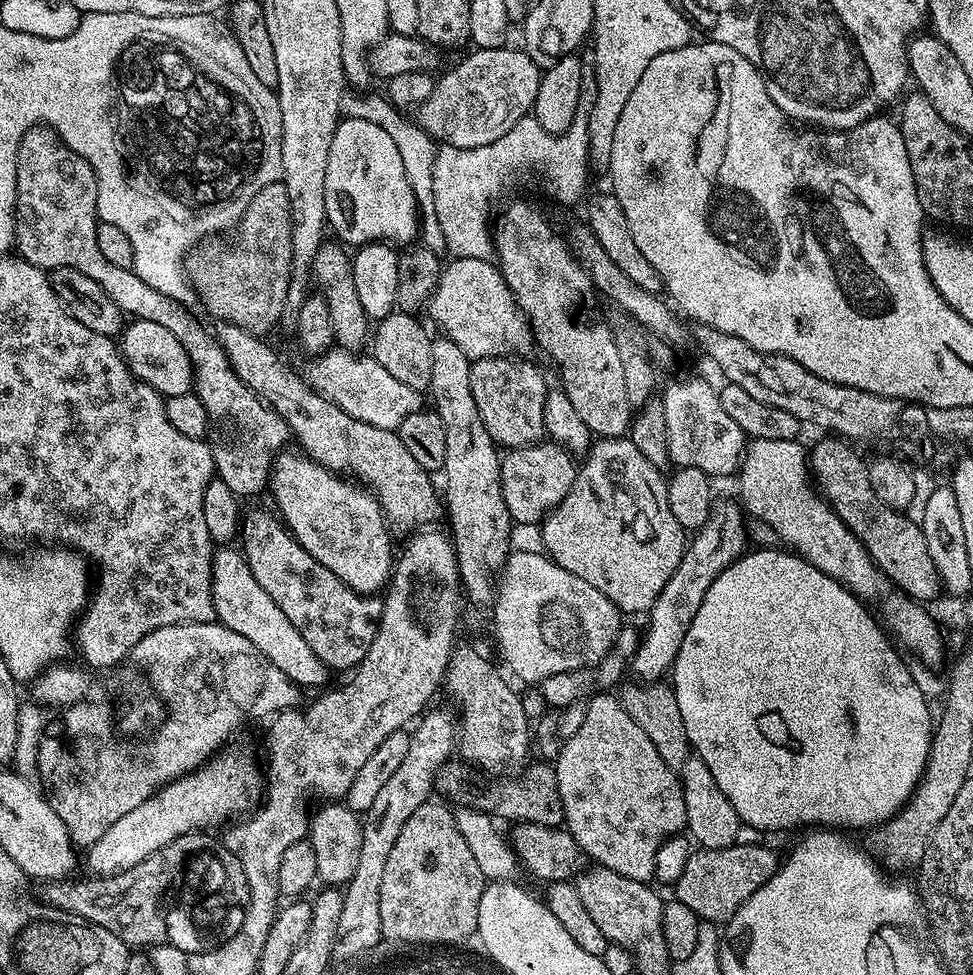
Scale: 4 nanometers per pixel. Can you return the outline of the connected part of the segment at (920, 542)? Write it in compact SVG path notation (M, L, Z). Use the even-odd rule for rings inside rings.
M832 434L825 435L823 438L825 440L818 441L813 448L810 448L810 472L824 499L836 512L836 516L842 518L842 522L860 539L862 546L866 546L870 558L881 572L905 596L910 596L917 602L929 602L928 600L934 599L936 595L941 595L940 575L930 558L928 543L920 526L911 521L903 511L886 506L886 502L882 502L882 498L878 498L878 494L874 494L874 486L870 482L868 473L869 461L863 460L852 449L855 447L849 441L837 438Z

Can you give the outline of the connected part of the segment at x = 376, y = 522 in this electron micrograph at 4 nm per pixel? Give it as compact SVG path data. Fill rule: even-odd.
M281 451L273 459L270 469L270 489L272 488L272 496L276 499L275 511L279 519L302 546L302 550L306 550L310 558L322 562L322 566L326 566L330 574L338 574L338 578L346 582L346 586L364 596L379 593L389 583L392 575L394 552L392 556L392 540L388 537L390 525L384 519L384 511L380 509L376 497L359 483L323 468L309 456L303 454L295 456L288 451Z

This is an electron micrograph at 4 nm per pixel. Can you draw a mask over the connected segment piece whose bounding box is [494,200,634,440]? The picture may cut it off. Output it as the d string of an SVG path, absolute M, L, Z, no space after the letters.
M516 200L500 217L494 220L495 259L500 272L508 284L512 297L521 312L528 317L534 329L534 340L546 355L552 356L554 363L560 367L560 380L565 394L570 398L576 412L586 422L593 437L615 440L629 435L632 427L634 409L630 394L626 394L626 377L622 370L622 358L618 358L618 346L613 329L603 328L600 324L587 324L576 317L574 308L580 304L580 296L593 291L592 278L588 269L576 260L568 241L552 229L550 221L544 217L542 209L528 200Z

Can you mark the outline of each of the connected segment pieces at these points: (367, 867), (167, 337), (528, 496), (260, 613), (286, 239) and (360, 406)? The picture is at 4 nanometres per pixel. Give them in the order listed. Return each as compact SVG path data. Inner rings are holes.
M428 710L419 717L418 723L410 732L410 750L406 750L406 759L398 765L398 770L382 786L374 798L374 803L363 813L360 829L362 830L362 851L358 853L358 866L343 889L342 918L338 922L336 939L355 939L361 937L378 939L382 934L382 910L378 910L380 891L382 890L382 873L386 870L386 861L406 818L418 810L418 806L429 803L436 787L436 775L454 756L458 744L458 724L448 712Z
M133 319L119 337L118 347L124 363L136 379L146 382L161 396L167 398L193 391L194 373L190 358L166 326L158 326L153 320Z
M551 442L505 451L500 457L500 485L502 502L506 502L506 510L510 510L513 521L517 525L539 525L549 512L560 505L562 498L570 494L577 471L578 464L572 453Z
M220 546L212 554L212 601L216 620L234 630L234 634L242 634L242 638L254 642L254 646L258 646L258 650L301 689L316 688L326 683L330 676L328 667L314 654L314 650L310 650L306 638L294 630L294 622L278 610L278 602L274 602L258 582L254 582L254 574L250 574L243 551L234 547Z
M277 182L258 190L244 211L238 227L235 229L236 241L232 248L228 244L212 244L208 248L208 256L192 256L188 260L188 276L204 303L204 308L217 321L234 326L242 326L248 332L266 334L271 327L277 325L277 317L282 314L282 304L288 293L290 278L290 262L292 247L290 246L290 230L292 223L288 217L288 199L286 186Z
M333 346L307 362L308 369L303 369L302 375L309 388L346 410L350 418L370 422L370 426L378 426L378 430L397 431L402 418L406 418L406 414L414 414L422 406L422 393L414 390L414 386L398 382L398 378L393 378L383 366L378 366L370 354L357 354L347 348Z

